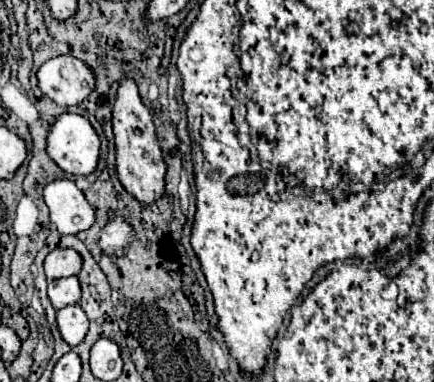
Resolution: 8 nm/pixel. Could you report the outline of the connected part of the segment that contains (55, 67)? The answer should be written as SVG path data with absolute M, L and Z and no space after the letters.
M55 56L39 72L39 88L59 106L75 106L95 90L93 70L75 56Z

